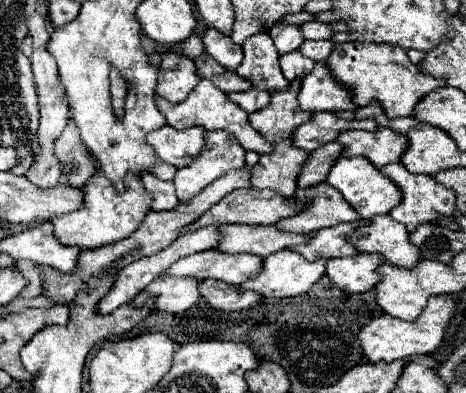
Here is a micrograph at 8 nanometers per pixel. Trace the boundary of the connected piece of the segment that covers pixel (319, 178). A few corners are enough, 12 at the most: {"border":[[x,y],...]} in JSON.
{"border":[[337,142],[311,152],[297,176],[297,186],[321,184],[327,168],[341,156]]}

